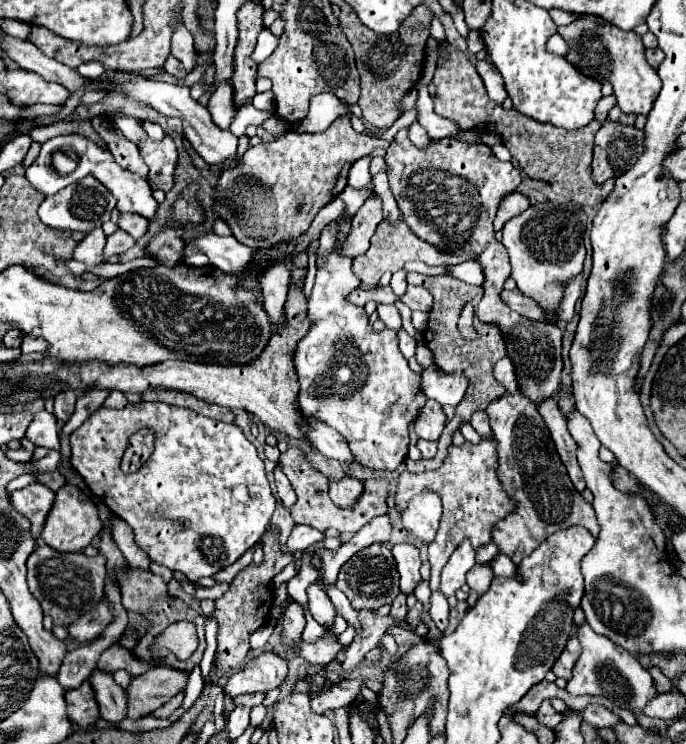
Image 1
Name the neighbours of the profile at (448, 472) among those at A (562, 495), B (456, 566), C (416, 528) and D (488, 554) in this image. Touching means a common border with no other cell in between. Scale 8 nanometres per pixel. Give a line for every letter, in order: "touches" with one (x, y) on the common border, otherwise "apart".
A: touches (503, 489)
B: touches (448, 559)
C: touches (441, 509)
D: touches (483, 544)

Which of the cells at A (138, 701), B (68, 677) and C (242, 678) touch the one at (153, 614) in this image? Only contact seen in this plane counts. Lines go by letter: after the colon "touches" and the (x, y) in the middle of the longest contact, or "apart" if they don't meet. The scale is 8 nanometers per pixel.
A: touches (183, 670)
B: touches (121, 593)
C: apart

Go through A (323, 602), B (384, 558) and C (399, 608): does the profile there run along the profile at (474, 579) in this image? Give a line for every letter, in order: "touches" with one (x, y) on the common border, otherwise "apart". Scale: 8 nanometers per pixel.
A: apart
B: apart
C: apart

